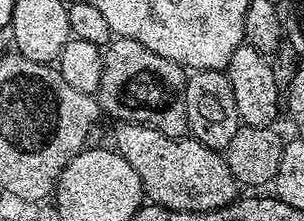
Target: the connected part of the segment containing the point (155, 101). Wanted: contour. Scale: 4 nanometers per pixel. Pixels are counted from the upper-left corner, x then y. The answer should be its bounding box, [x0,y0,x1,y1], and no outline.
[95,38,189,139]

